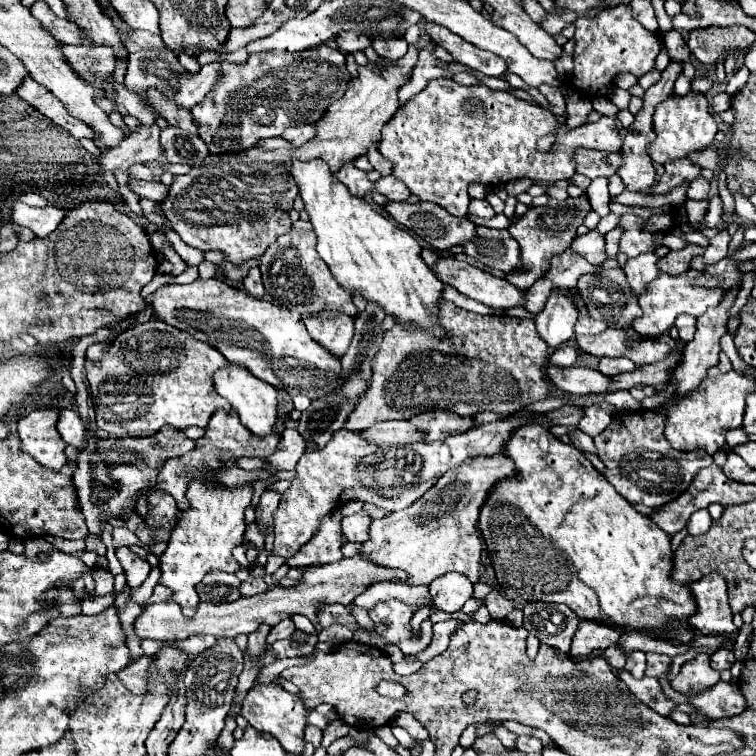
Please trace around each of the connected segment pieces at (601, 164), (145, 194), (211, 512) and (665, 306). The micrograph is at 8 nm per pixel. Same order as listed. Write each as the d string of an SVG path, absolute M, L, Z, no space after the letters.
M577 148L573 158L575 158L575 172L591 180L597 176L613 176L613 172L617 172L621 164L619 160L621 154L609 154L591 148Z
M129 178L127 186L141 198L149 198L155 202L163 202L165 194L167 194L167 186L163 186L161 182L145 182L145 180L133 180Z
M193 480L187 488L189 508L181 512L181 518L171 532L171 540L167 544L165 564L161 562L161 584L173 590L173 600L183 608L185 616L193 616L199 596L195 586L203 580L209 570L227 570L237 572L241 566L233 558L231 550L243 544L245 532L245 508L251 504L253 486L205 486L201 480Z
M723 258L721 262L707 266L705 270L687 270L685 274L679 276L669 276L669 274L659 274L653 282L647 284L647 290L639 296L639 304L643 306L643 316L633 320L633 328L643 334L643 336L661 336L665 334L673 324L677 314L691 314L691 316L701 316L707 308L713 308L721 302L727 290L731 290L735 284L741 282L743 272L739 270L741 264L735 264L731 258Z

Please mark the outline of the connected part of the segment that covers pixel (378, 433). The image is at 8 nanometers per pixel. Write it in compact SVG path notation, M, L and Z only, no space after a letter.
M379 422L373 428L361 432L369 442L389 442L389 444L417 444L425 442L425 432L411 422Z

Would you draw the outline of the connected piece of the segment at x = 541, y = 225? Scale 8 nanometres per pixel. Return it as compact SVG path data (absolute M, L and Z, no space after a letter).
M583 192L579 198L563 200L563 204L559 200L547 200L545 206L537 206L537 208L527 210L527 214L519 222L511 224L509 232L521 246L521 260L523 260L525 270L507 274L507 282L517 286L519 290L527 292L549 270L551 256L559 254L559 252L565 252L569 248L569 242L573 242L573 238L575 238L577 226L583 224L589 210L591 210L589 198Z

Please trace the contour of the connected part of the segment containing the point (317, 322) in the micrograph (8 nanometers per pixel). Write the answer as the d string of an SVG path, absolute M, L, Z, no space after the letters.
M305 314L305 324L313 340L329 352L343 356L355 330L355 316L347 314Z

